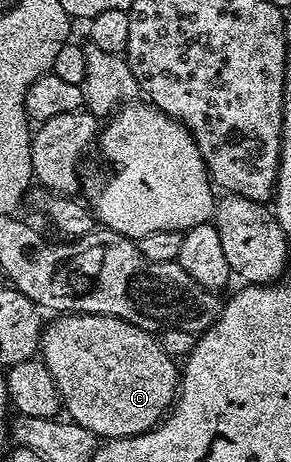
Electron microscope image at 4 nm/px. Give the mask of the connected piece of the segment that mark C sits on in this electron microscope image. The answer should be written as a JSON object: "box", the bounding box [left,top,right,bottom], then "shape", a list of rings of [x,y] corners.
{"box":[39,313,179,440],"shape":[[[58,313],[54,318],[50,326],[48,323],[42,329],[39,357],[51,372],[51,380],[61,393],[64,413],[69,413],[66,415],[72,421],[98,439],[108,440],[145,434],[169,413],[179,389],[179,366],[150,331],[115,316]]]}

